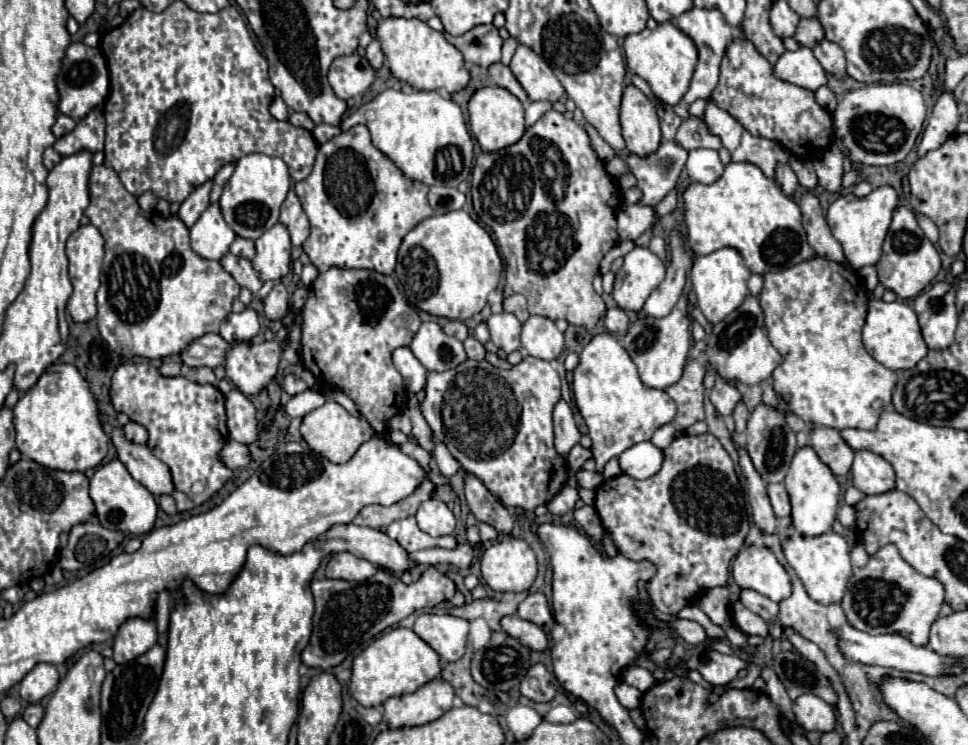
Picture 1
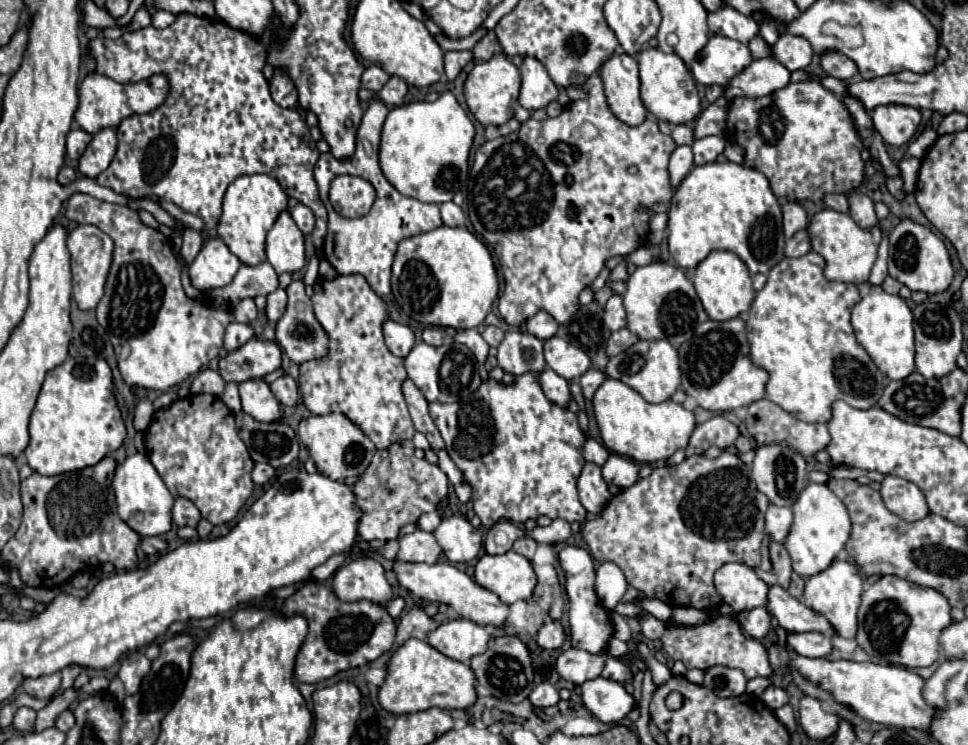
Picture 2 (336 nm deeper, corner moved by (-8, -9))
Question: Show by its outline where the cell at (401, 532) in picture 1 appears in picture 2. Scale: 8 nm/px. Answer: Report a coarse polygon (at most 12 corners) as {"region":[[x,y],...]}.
{"region":[[414,531],[400,539],[396,559],[438,561],[442,549],[432,533]]}

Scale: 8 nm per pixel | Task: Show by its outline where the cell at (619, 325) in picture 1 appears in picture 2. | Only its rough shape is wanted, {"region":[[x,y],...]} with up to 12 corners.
{"region":[[620,295],[604,307],[604,323],[610,331],[626,327],[626,311]]}

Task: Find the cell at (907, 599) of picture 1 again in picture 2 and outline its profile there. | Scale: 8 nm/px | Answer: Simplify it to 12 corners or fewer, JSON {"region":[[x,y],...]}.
{"region":[[894,575],[862,593],[856,641],[928,667],[950,623],[942,593]]}

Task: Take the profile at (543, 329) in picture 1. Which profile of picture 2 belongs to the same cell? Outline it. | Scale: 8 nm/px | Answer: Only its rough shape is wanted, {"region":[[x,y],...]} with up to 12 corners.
{"region":[[560,337],[544,341],[548,367],[566,381],[590,369],[590,357]]}

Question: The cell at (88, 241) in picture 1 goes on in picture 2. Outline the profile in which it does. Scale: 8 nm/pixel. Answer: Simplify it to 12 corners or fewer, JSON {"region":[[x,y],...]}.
{"region":[[78,225],[72,297],[94,309],[104,295],[114,243],[96,225]]}

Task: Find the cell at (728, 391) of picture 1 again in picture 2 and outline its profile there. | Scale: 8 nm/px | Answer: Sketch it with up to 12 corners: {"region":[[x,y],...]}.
{"region":[[720,415],[696,425],[686,457],[734,445],[740,431]]}

